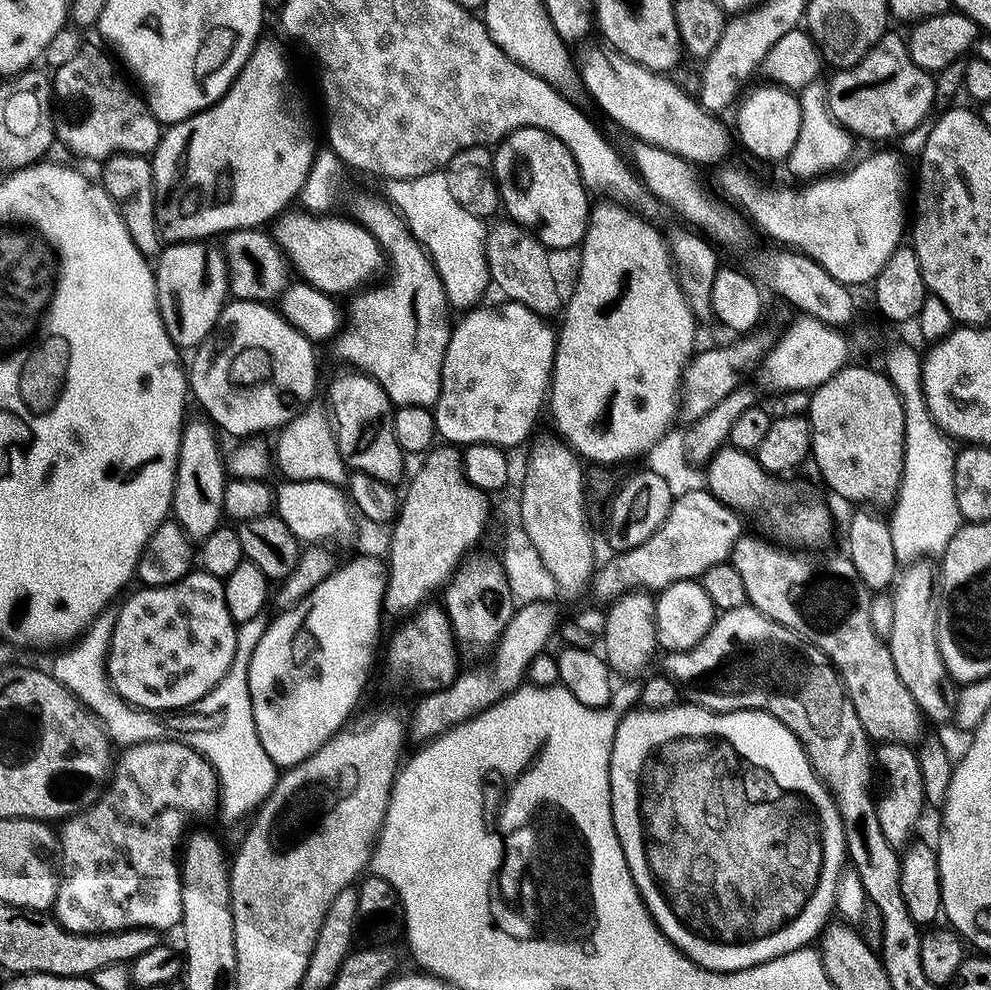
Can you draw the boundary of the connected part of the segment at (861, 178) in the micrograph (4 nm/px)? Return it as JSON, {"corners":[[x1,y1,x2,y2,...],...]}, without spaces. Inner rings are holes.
{"corners":[[899,151,876,152,873,156,866,157,865,160,858,160,859,159,857,159,847,170,841,171,839,174,821,176,811,182,805,183,803,186,796,186,800,188,775,188,772,184,763,184,762,181,755,180,750,173,743,172,740,168,724,167,719,169,721,172,716,176,716,184,721,188,719,191,723,193,723,195,727,197,727,199,731,201,731,203,735,205,735,207,739,209,739,211,743,213,743,215,747,217,757,229,760,227,770,239,777,240,777,242,780,243,777,245,787,246,789,249,804,253,805,256,810,257,814,262,818,262,822,266,822,270,826,270,826,274,833,276,839,284,845,286,853,286,852,284,865,284,865,286,868,286,875,281,876,275,882,270,882,266,886,266,886,261,889,260,890,254,894,254,894,250,901,247,903,240,900,239,902,239,903,236,905,239,906,216,904,220,904,211,906,211,907,208,909,211,910,208,910,180,908,184,908,172,904,169,904,161,906,160]]}

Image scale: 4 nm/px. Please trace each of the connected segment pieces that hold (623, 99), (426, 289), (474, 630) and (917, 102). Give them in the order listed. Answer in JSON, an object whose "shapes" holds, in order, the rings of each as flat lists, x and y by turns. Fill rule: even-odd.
{"shapes":[[[607,47,604,48,584,48,580,53,575,53,574,61,577,71,580,73,581,82,584,86,584,91,590,97,592,95,592,100,597,104,598,107,601,108,602,111,605,112,606,115,609,116,610,119,613,120,614,123,617,124,620,128,625,128,629,133,627,134,629,137,645,140,647,144,653,144,654,146,658,146,662,150,666,150,670,154,678,154,681,158,688,161,689,164,693,166,701,166,700,164,716,164,719,165,721,162,719,160,724,160,728,155,732,152,732,140,734,144,734,136,730,131,728,133,728,128,723,124,723,119,717,118,713,113,707,112,703,106,701,106,699,99,695,95,687,96,686,93,683,92,682,89,679,88,678,85,675,84,671,79,673,78,671,75,662,73,662,72,652,72,646,66,642,66,638,62,634,62,629,58,629,56,622,55,621,52,617,52,615,50,609,50]],[[358,197,354,216,379,242,390,272,392,268,392,277,381,288,361,290,347,301,347,326,340,329,334,340,336,356,355,371,373,376,393,405,432,408,440,396,442,366,453,330,453,325,448,324,450,305,442,278,427,250,413,238,404,217,387,199]],[[495,555,475,556,465,559,448,581,442,592,442,607,452,624,459,651,479,661,487,657,502,638,514,611,514,599,501,561]],[[895,30,884,33,884,37,858,62,849,68,839,69,832,81,827,81,828,109,832,116,853,137,864,140,892,140,901,138,914,130,923,120,929,119,932,103,936,100,936,84,933,73,914,62,908,53,908,41]]]}

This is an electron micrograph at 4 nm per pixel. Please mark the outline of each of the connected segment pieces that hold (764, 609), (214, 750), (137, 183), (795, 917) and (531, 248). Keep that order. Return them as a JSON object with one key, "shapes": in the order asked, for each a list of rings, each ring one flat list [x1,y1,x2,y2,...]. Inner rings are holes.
{"shapes":[[[742,534,734,544,730,562,746,585,746,598,753,608,757,608,774,622,786,626,794,634,822,650,822,654,826,654,826,658,840,673,850,702,854,702,858,722,862,722,869,738,880,744,919,745,926,732,926,717,918,702,914,702,910,690,906,690,902,678,898,678,898,670,894,670,894,658,890,658,886,640,875,633,874,625,870,622,873,593,862,582,862,578,858,578,858,570,854,570,852,559,847,554,840,553,839,556,832,551,821,554,816,550,789,550,771,539,759,540,756,536]],[[113,602,96,616,83,636,65,649,65,654,55,658,50,665,52,677,91,709,115,747,125,748,163,739,188,744,205,760,210,761,216,772,220,783,219,815,222,817,237,812,238,815,247,817,255,813,264,799,272,793,278,779,276,763,270,758,270,754,266,754,266,750,262,750,262,742,258,742,248,677,250,658,254,658,254,650,258,650,258,642,262,642,262,634,266,634,270,623,268,614,263,611,250,618,250,622,237,624,230,670,226,670,224,677,205,696,189,707,163,713,128,704,108,681,107,656,119,613,120,604]],[[117,154,103,161,104,168,98,175,99,183,103,184,110,198,116,204,122,222,126,222,126,230,130,230,130,238,134,238,134,246,145,258,155,258,162,251,160,223,156,217,156,190,152,162,148,156,130,156]],[[680,702,669,708,646,708,641,707,640,712,628,712,621,715,618,720,618,727,614,734,614,746,610,754,610,798,612,799,612,817,614,818,614,830,618,834,618,842,624,851,624,857,628,863,630,874,634,878,636,888,644,900,648,912,654,918,654,922,666,934,666,938,682,954,686,954,700,968,708,968,711,972,741,972,752,968,756,964,765,964,768,960,778,958,787,952,793,952,799,948,807,948,823,933,830,917,833,915,836,906,836,887,840,871,846,867,846,849,844,847,844,827,840,811,836,805,836,799,829,791,828,785,816,775,812,769,812,763,800,745,799,738,788,729,778,718,774,718,768,712,711,712,705,708,697,708,691,702],[644,856,648,859,648,868,660,880,644,880]],[[504,218,501,224,487,229,486,247,488,250,488,274,493,285,496,284,505,292,507,299,514,304,524,304,530,310,545,318,561,311,557,287,554,286,553,275,550,274,545,248,527,228]]]}

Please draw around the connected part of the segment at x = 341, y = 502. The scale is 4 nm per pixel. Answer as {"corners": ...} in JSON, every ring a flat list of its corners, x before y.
{"corners":[[283,481,274,496,276,514,290,528,295,537,306,544,324,544,337,538,348,543,355,539,356,518,347,493,339,486,326,481]]}

